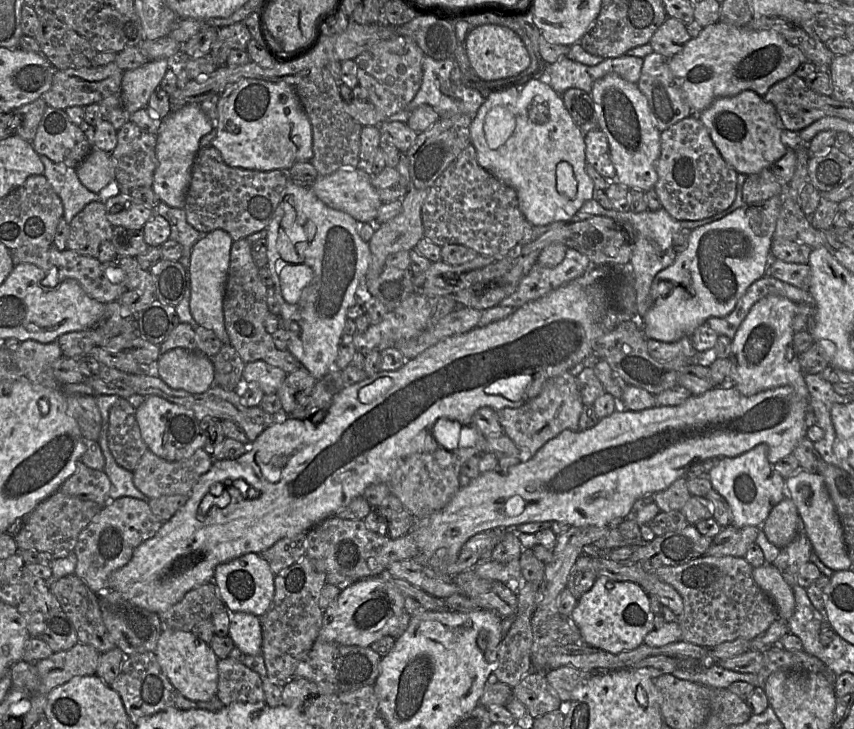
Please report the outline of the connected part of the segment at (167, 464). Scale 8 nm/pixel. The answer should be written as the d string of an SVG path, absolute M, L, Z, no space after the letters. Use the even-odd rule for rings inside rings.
M202 448L181 461L164 460L147 449L133 471L133 483L149 499L171 495L189 496L198 479L211 468L213 462L212 457Z

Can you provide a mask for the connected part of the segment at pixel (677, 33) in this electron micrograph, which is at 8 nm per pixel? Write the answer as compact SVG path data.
M668 16L655 31L649 44L656 53L670 59L680 53L690 39L686 24L677 18Z

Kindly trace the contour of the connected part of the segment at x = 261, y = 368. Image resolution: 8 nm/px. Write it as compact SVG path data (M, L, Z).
M262 360L246 363L242 373L243 385L256 384L264 394L276 393L286 377L282 369Z

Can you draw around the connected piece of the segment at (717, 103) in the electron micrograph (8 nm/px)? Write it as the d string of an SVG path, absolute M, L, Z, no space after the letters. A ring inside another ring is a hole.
M744 90L732 97L718 98L697 116L708 129L712 141L724 160L738 173L750 175L765 168L771 168L787 152L787 134L785 132L790 131L784 129L775 106L752 90Z

